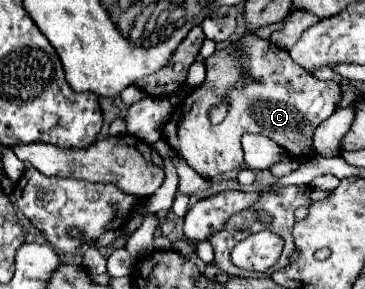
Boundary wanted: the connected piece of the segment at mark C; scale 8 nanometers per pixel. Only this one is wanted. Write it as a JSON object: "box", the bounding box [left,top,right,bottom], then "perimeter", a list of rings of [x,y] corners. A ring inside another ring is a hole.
{"box":[164,36,340,178],"perimeter":[[[244,36],[238,44],[216,50],[206,64],[206,80],[184,98],[176,108],[174,118],[164,126],[164,138],[172,150],[176,150],[190,168],[200,176],[210,178],[238,168],[244,160],[240,134],[254,132],[264,134],[286,148],[290,156],[308,156],[312,152],[312,132],[334,112],[340,100],[340,86],[336,82],[316,80],[310,72],[300,68],[288,54],[278,50],[270,40],[258,36]],[[242,62],[248,62],[252,74],[218,76],[222,70],[242,72]],[[262,78],[264,82],[256,82]],[[212,92],[218,100],[230,102],[228,114],[220,124],[210,124],[208,114],[212,110]]]}

